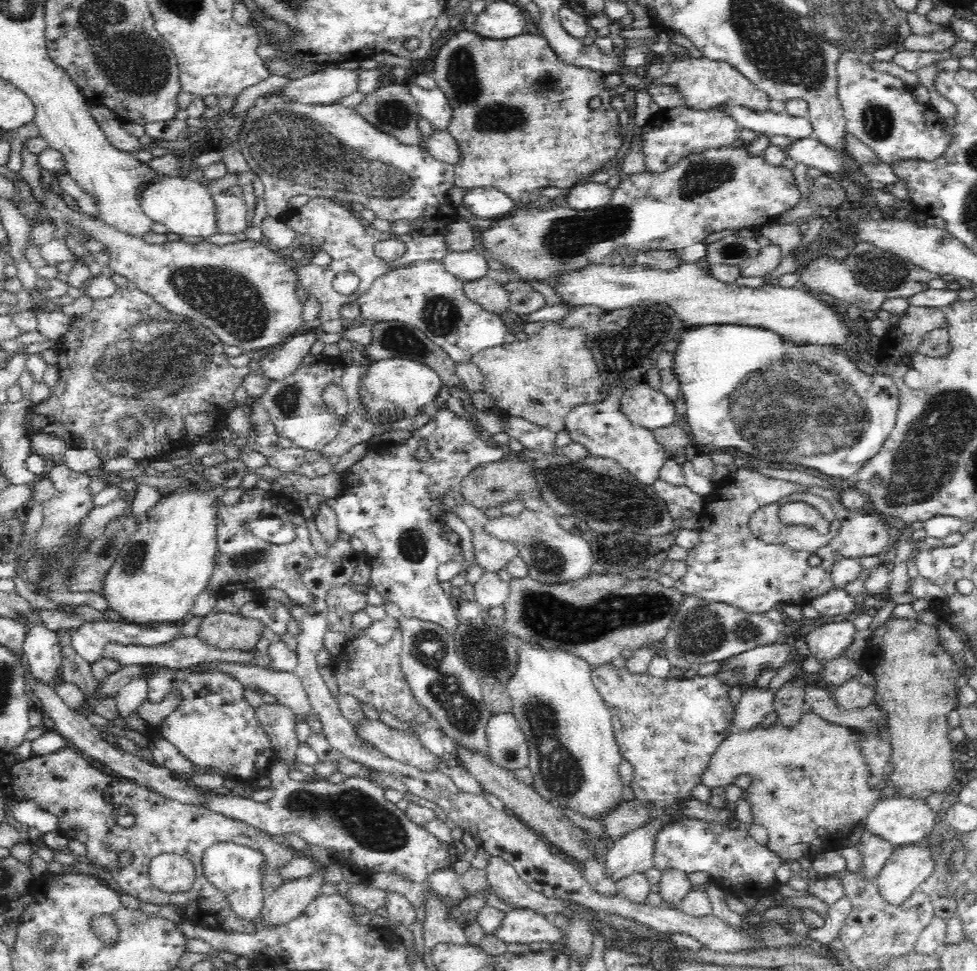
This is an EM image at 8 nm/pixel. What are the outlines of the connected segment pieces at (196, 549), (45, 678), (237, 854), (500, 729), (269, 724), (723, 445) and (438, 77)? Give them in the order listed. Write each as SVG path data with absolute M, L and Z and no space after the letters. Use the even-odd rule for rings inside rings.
M191 477L191 482L184 486L176 486L172 492L163 494L160 500L154 504L146 514L146 517L140 520L136 530L129 536L128 542L120 549L116 562L110 568L106 580L104 580L104 592L102 595L108 601L108 608L118 614L124 622L136 623L141 625L149 625L159 622L184 622L190 615L190 610L193 607L194 601L200 591L206 590L209 580L214 570L214 560L218 554L218 512L219 505L223 504L222 496L226 494L227 489L222 485L208 482L206 484L202 479Z
M26 616L18 619L30 625L22 650L25 652L31 677L39 684L55 687L62 669L59 634L46 629L42 623L29 622Z
M218 842L210 846L203 853L204 877L208 883L224 895L228 909L242 921L262 922L264 919L263 909L265 906L265 891L260 889L262 875L260 869L263 867L265 858L258 850L234 842Z
M510 712L491 713L485 730L489 757L502 768L518 770L529 763L529 744Z
M264 703L256 707L259 725L270 735L277 758L290 764L296 760L299 742L295 733L295 714L288 706L280 703Z
M718 324L700 327L691 327L686 329L682 336L677 339L678 346L674 353L673 370L677 374L681 385L681 397L688 405L686 416L690 425L691 439L693 447L698 450L704 449L720 449L720 450L739 450L741 453L748 453L746 458L748 464L764 464L764 462L751 462L754 460L762 460L772 469L785 469L784 464L798 462L804 464L808 468L819 470L822 474L846 480L852 478L866 461L869 461L879 450L888 438L888 434L892 432L897 416L898 409L898 389L894 385L892 379L884 378L884 376L868 376L864 372L860 372L858 368L852 366L852 362L846 358L848 355L842 354L838 346L800 346L796 342L788 342L788 338L776 334L776 331L766 330L753 326L738 326L735 324Z
M465 28L457 32L438 51L434 60L434 71L431 76L437 82L437 86L446 93L453 113L447 126L449 133L456 139L457 149L460 150L460 160L456 162L454 171L455 186L463 188L465 191L476 188L494 187L508 194L516 206L529 207L531 205L530 193L538 188L556 186L556 188L572 188L590 180L592 174L598 170L605 170L608 166L617 164L616 154L622 148L624 133L620 132L620 120L618 120L618 110L614 110L610 105L613 91L608 88L604 81L606 74L588 67L568 63L558 57L556 51L550 47L546 38L532 33L524 33L506 40L491 40L491 38L480 38L472 30ZM593 97L599 97L601 105L598 108L590 108L589 101Z

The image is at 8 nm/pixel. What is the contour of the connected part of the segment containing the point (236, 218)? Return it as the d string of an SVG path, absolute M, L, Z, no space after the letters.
M230 189L212 193L216 205L218 232L236 235L246 230L248 206L242 195L232 193Z

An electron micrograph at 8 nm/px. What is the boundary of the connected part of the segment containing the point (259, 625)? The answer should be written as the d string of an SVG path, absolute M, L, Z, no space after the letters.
M210 612L202 618L197 635L207 644L224 649L254 649L263 637L266 623L248 615Z

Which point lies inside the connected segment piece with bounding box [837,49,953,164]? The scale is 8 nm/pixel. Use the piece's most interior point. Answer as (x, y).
(879, 109)

